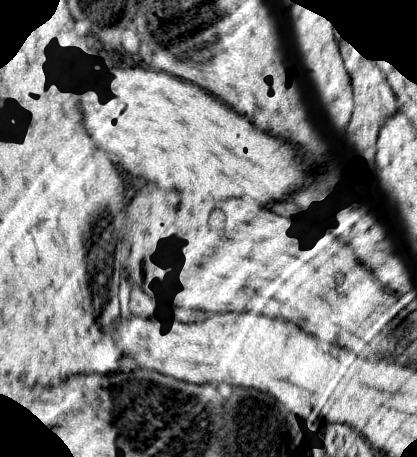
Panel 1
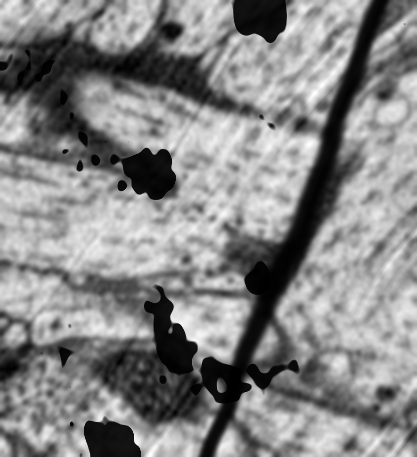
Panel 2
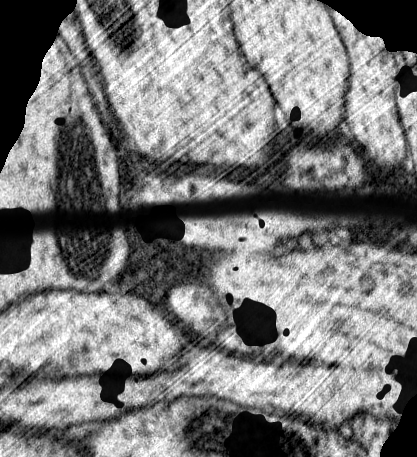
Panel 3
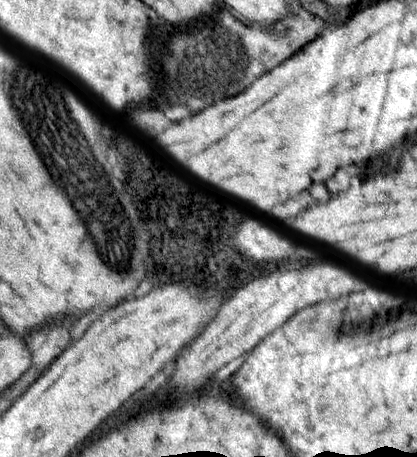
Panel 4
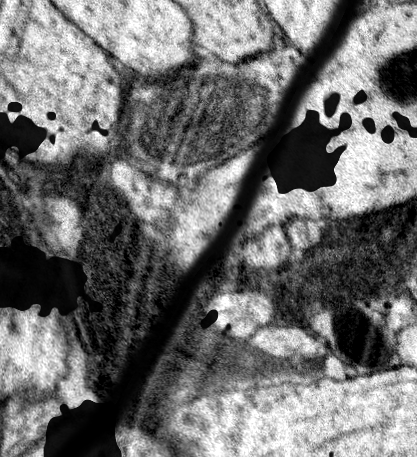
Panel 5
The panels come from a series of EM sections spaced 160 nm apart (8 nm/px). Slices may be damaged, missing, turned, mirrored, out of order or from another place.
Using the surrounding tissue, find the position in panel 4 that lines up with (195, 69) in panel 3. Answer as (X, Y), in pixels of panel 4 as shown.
(90, 39)

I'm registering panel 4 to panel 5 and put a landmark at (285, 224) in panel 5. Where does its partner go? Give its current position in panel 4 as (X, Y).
(335, 182)

